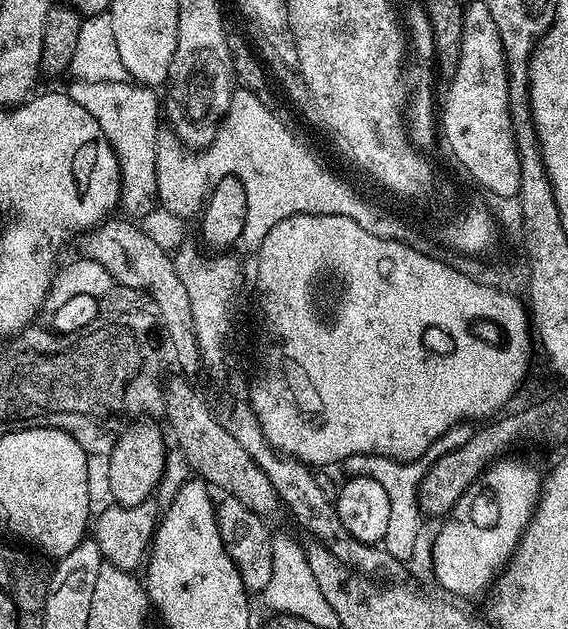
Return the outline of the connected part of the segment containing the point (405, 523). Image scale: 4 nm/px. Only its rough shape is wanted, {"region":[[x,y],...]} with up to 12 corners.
{"region":[[351,454],[345,476],[378,481],[390,501],[382,547],[408,561],[420,539],[419,462]]}

